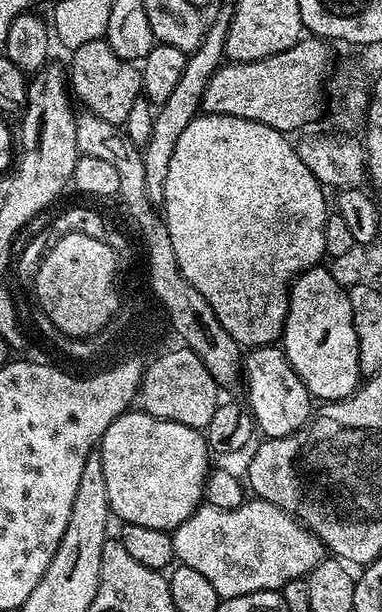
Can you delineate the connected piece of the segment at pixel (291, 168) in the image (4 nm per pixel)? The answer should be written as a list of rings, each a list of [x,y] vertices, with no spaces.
[[[200,114],[193,122],[189,122],[189,126],[185,126],[181,138],[177,138],[177,147],[173,149],[173,159],[169,162],[169,175],[165,181],[165,198],[161,205],[164,216],[162,219],[165,221],[165,227],[171,239],[177,266],[187,281],[202,294],[205,302],[213,306],[213,314],[217,314],[221,326],[225,326],[225,330],[229,330],[231,337],[247,350],[266,348],[274,345],[282,337],[287,317],[289,285],[299,273],[316,267],[322,261],[319,259],[324,259],[325,256],[325,222],[329,215],[327,200],[323,197],[325,188],[311,173],[309,166],[301,162],[298,147],[287,140],[290,139],[273,126],[265,126],[249,118]]]

